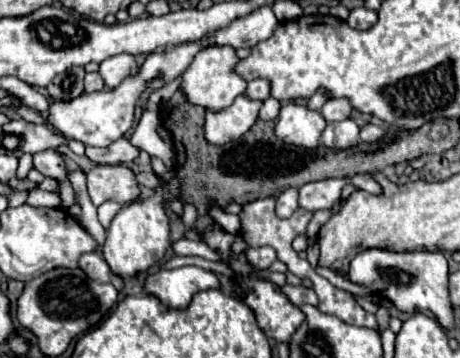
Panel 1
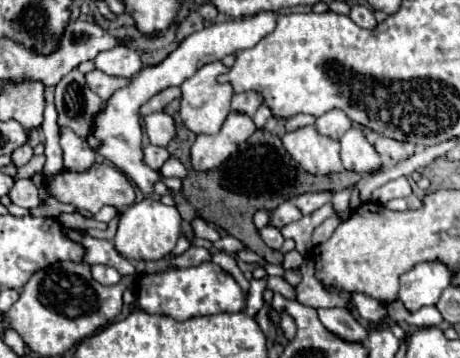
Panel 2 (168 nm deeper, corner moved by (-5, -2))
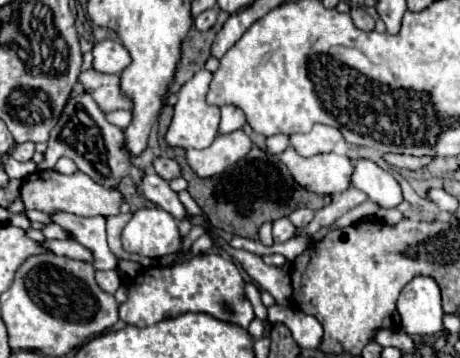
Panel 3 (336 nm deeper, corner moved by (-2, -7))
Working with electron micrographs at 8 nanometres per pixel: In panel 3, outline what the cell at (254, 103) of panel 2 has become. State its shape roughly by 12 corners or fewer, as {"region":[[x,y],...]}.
{"region":[[236,106],[222,108],[220,132],[228,134],[246,124]]}

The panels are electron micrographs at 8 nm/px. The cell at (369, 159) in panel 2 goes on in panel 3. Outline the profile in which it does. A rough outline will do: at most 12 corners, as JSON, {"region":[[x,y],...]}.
{"region":[[368,158],[350,182],[382,208],[402,202],[396,178]]}

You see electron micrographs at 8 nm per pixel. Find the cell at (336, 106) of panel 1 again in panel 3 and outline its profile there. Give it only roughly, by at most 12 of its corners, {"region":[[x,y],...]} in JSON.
{"region":[[316,124],[306,134],[292,134],[290,146],[300,156],[332,152],[342,132]]}

